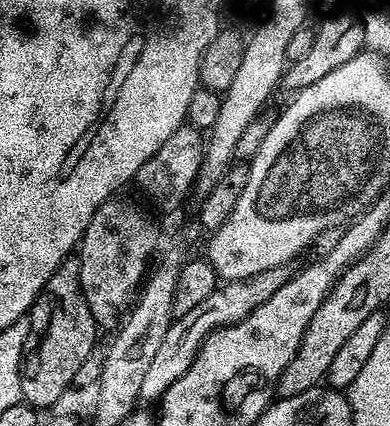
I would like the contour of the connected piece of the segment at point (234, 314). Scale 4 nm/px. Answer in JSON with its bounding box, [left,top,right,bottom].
[139,266,293,402]

